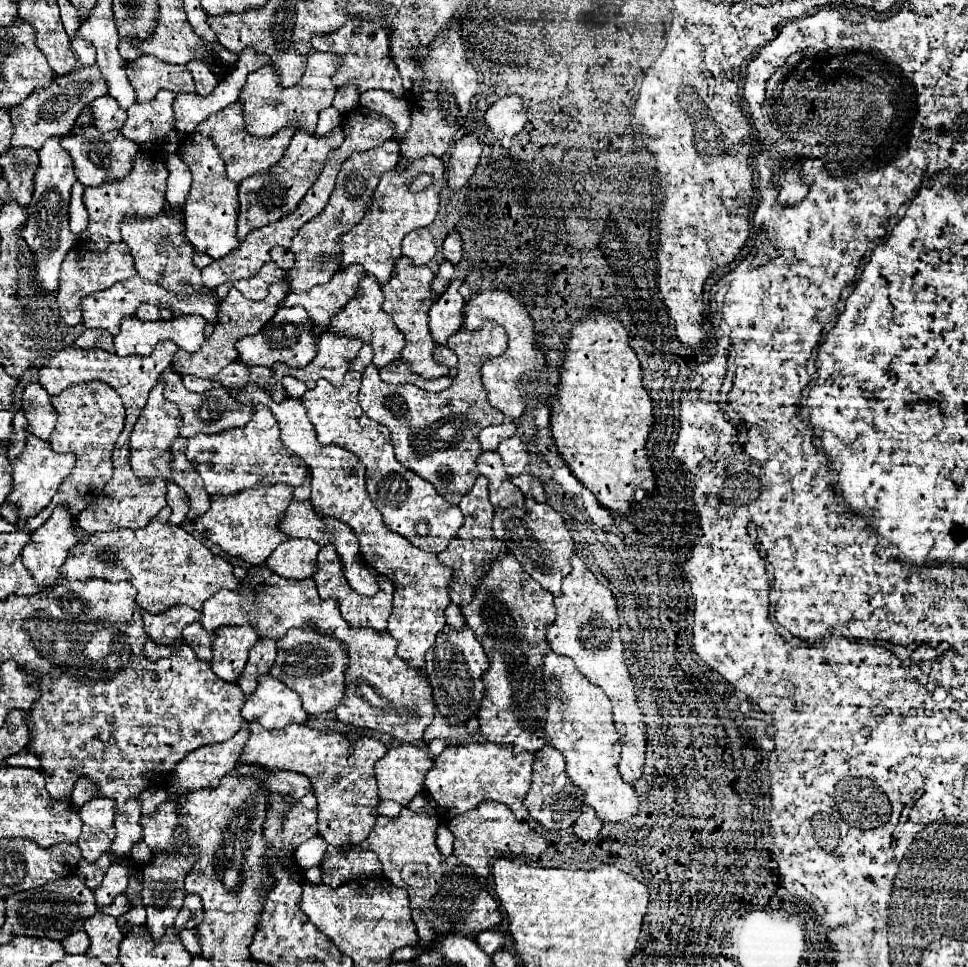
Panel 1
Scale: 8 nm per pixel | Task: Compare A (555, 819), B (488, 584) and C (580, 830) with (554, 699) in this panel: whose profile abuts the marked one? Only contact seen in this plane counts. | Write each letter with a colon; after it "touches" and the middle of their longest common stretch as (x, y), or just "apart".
A: touches (564, 763)
B: touches (544, 696)
C: touches (594, 812)

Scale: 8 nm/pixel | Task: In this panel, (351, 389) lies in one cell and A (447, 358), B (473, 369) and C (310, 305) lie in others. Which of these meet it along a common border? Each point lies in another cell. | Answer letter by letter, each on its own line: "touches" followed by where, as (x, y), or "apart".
A: apart
B: touches (395, 454)
C: apart

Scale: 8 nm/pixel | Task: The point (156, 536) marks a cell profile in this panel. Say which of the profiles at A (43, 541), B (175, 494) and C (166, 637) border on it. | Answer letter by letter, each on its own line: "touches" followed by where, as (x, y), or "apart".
A: touches (65, 558)
B: touches (168, 518)
C: touches (178, 605)

